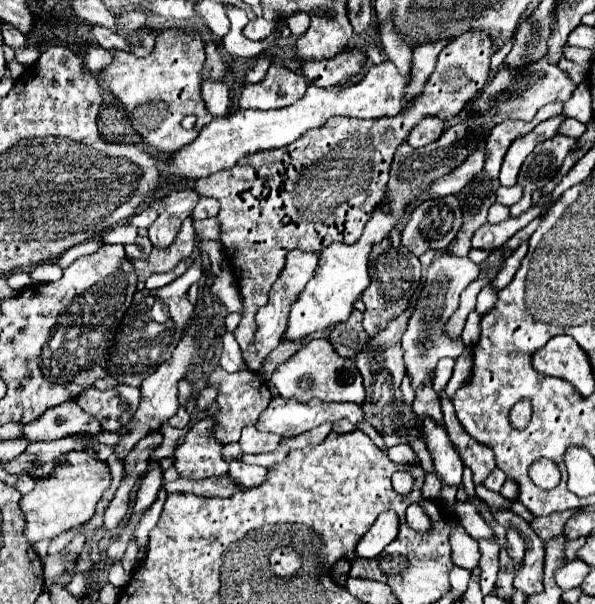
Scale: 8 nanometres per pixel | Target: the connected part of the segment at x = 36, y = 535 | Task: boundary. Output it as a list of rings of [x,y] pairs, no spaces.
[[[70,451],[62,455],[56,461],[50,477],[36,479],[34,489],[22,495],[20,499],[20,509],[24,511],[26,519],[24,527],[26,539],[34,545],[43,539],[55,538],[78,523],[86,523],[94,515],[96,503],[100,501],[108,485],[110,485],[110,473],[106,463],[92,459],[84,451]]]

